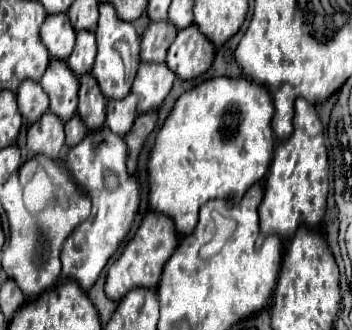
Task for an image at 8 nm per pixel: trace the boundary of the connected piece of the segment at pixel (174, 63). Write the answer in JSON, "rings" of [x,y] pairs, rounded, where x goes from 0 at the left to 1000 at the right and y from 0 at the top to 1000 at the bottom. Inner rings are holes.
{"rings":[[[540,76],[506,100],[477,155],[472,197],[511,239],[557,239],[602,197],[608,155],[608,130],[557,76]]]}

